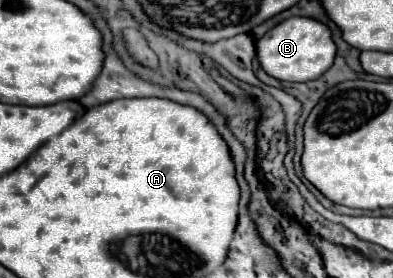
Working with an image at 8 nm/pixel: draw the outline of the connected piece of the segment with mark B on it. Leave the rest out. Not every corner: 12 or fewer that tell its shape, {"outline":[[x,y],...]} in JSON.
{"outline":[[289,18],[257,40],[269,76],[307,82],[337,48],[313,18]]}

